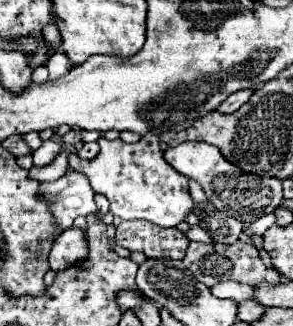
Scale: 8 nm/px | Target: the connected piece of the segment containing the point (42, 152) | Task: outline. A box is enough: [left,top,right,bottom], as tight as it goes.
[32,143,64,167]

